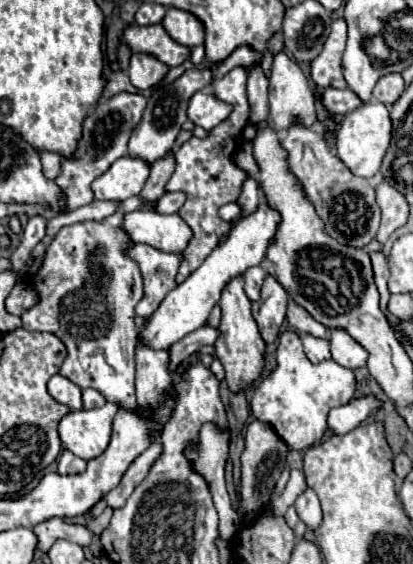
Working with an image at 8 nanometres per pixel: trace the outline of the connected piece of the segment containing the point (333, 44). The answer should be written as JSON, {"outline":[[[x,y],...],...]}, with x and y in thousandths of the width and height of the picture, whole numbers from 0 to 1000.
{"outline":[[[831,32],[806,35],[801,60],[777,89],[777,96],[753,110],[753,138],[772,156],[835,156],[835,138],[826,124],[826,99],[840,74],[840,43]]]}

